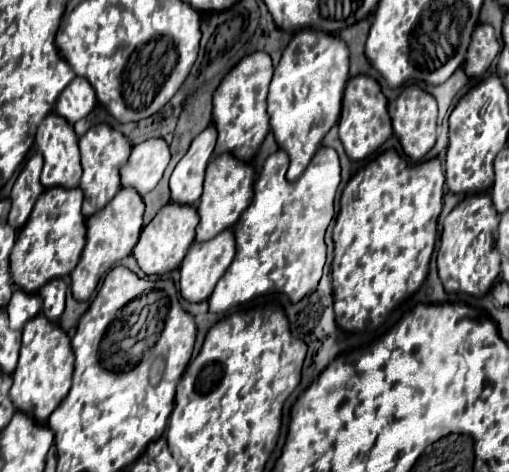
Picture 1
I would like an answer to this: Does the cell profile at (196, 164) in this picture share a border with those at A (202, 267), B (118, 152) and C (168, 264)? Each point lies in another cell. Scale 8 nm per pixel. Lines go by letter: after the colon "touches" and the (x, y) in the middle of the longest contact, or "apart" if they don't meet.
A: apart
B: apart
C: touches (183, 204)

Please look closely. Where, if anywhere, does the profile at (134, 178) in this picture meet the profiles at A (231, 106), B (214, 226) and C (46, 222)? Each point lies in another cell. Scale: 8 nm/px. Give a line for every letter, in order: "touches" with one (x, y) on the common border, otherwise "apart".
A: apart
B: apart
C: apart

